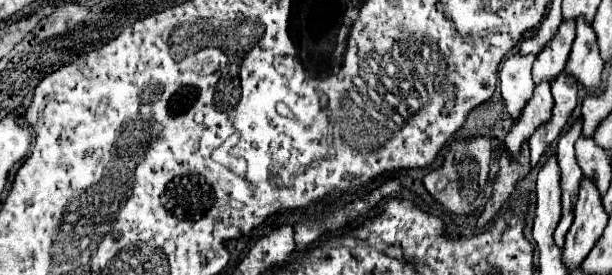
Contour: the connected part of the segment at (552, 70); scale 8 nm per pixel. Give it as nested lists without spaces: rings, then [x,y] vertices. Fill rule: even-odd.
[[[562,22],[556,38],[536,56],[532,70],[534,84],[536,82],[552,84],[552,78],[556,78],[556,74],[560,74],[566,66],[568,54],[572,50],[572,42],[574,42],[574,22]]]

